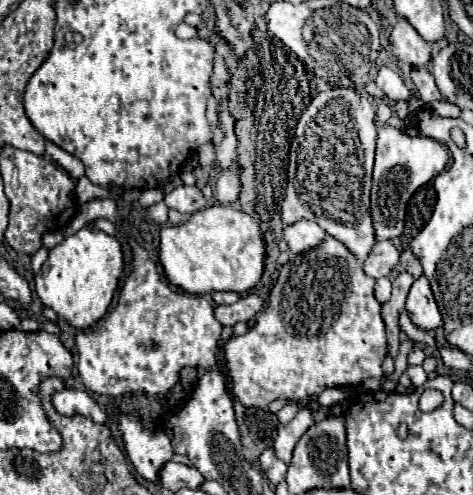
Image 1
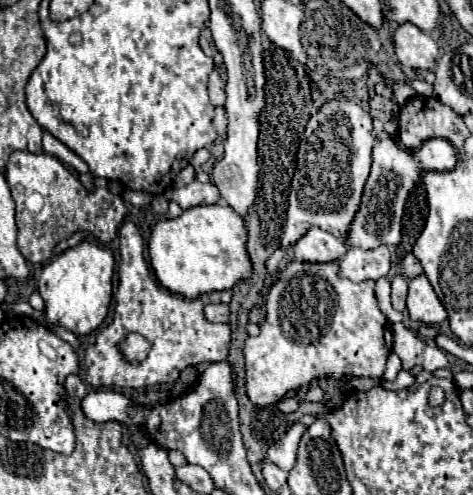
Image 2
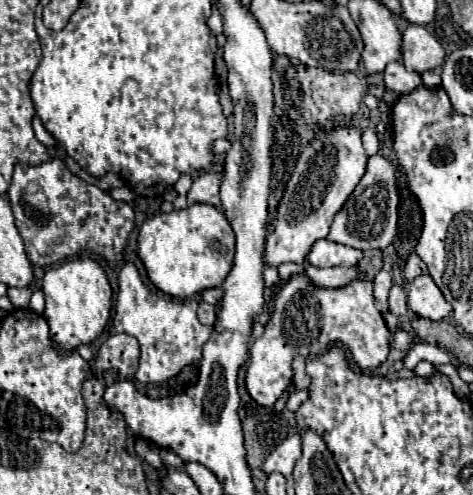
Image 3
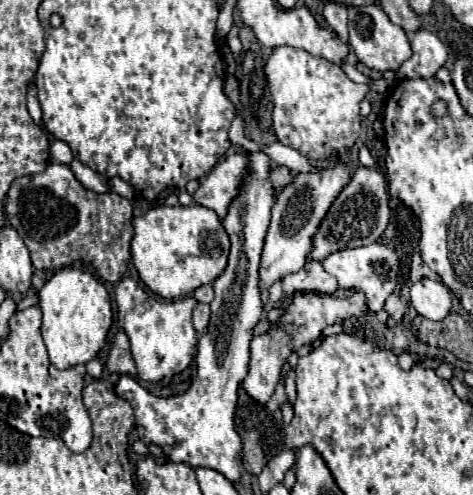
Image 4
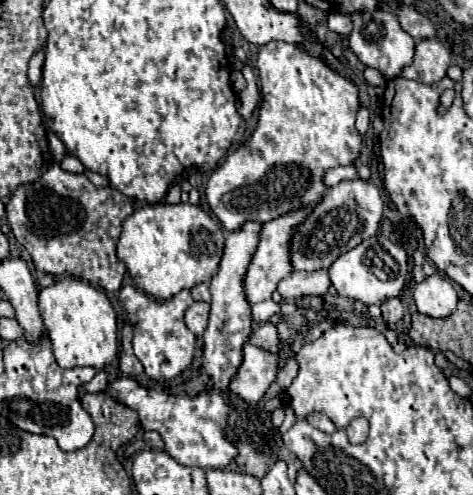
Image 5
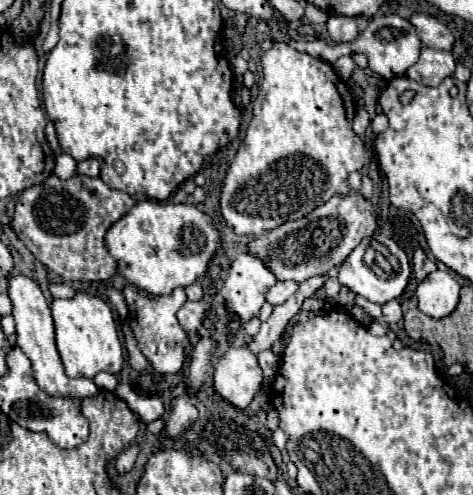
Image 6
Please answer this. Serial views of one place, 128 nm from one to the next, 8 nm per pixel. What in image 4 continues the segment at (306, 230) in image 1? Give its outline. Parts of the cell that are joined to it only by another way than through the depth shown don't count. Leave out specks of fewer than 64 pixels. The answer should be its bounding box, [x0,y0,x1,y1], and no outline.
[322,242,400,312]

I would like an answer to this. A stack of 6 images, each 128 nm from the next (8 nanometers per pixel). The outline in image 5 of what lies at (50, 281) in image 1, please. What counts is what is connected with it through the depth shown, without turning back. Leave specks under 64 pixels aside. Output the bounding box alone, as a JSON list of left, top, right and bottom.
[40,278,118,368]

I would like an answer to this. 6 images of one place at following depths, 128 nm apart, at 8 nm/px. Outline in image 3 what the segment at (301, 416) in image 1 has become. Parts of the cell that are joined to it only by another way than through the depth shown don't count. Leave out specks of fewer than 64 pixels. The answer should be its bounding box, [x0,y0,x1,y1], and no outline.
[264,432,302,476]

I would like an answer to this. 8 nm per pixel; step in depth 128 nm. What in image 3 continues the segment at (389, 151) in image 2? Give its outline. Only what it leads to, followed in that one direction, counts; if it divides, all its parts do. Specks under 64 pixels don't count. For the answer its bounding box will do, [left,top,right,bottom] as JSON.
[328,154,398,250]

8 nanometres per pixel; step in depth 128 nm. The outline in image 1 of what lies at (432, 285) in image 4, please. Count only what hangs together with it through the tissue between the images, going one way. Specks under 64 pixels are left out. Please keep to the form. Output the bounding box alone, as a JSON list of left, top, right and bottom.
[406,274,442,330]

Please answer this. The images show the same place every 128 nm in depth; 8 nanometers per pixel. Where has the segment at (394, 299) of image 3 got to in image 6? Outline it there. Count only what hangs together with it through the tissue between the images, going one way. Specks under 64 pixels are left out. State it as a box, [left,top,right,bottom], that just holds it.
[382,300,402,326]

